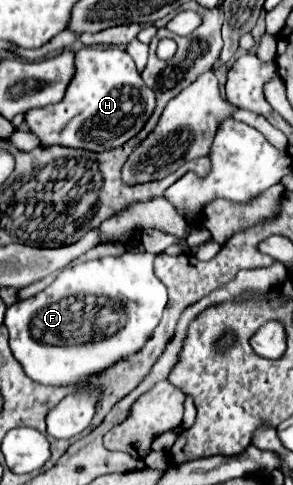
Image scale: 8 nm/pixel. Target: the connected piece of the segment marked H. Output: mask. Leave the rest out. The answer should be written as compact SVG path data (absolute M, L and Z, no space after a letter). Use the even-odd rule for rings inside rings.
M84 47L76 51L76 73L72 81L68 83L66 95L60 103L42 107L42 109L30 109L24 115L24 121L30 129L40 139L40 146L50 147L52 145L61 145L62 147L74 147L74 149L86 149L86 151L108 151L124 145L128 139L132 139L148 121L156 107L156 99L152 89L148 89L136 71L136 65L132 57L120 49L120 47Z

